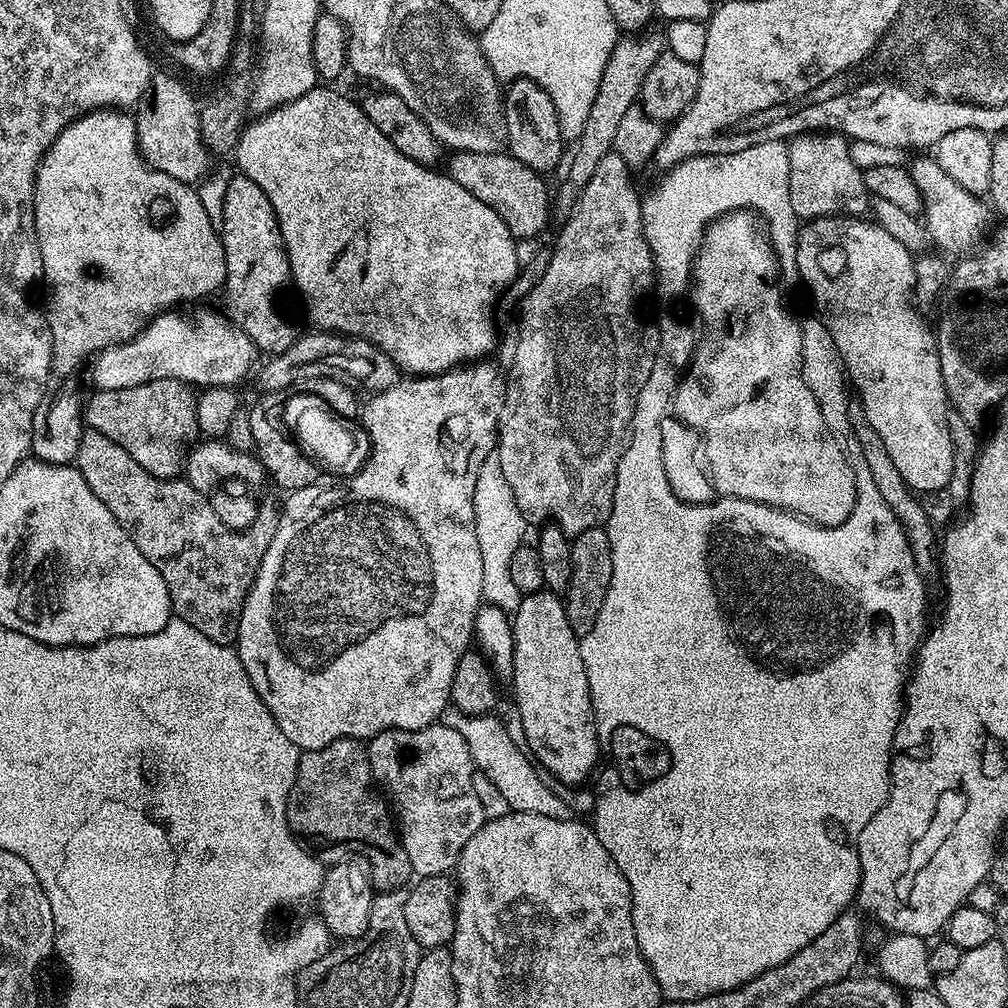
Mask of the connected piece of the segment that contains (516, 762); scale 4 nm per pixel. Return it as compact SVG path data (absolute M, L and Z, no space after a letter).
M452 706L445 711L442 722L462 734L472 755L473 765L484 772L490 782L494 782L494 786L498 786L499 793L506 798L511 811L546 814L548 817L565 819L569 815L567 802L548 789L547 782L536 773L535 766L528 761L529 753L520 752L519 746L512 741L511 734L502 725L496 724L494 717L496 716L492 714L464 716Z

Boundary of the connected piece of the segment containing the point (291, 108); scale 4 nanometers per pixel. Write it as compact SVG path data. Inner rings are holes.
M317 86L302 94L302 98L294 98L294 102L278 106L273 112L266 112L255 117L256 121L245 123L240 140L236 143L234 159L241 173L258 182L270 198L274 206L274 214L278 218L280 233L284 239L284 248L288 252L288 265L292 271L290 280L300 291L304 299L304 308L308 311L309 325L325 332L339 332L345 336L354 336L357 340L369 340L377 344L386 353L396 367L413 377L438 376L441 372L449 372L451 368L459 368L469 362L479 361L496 344L496 324L492 321L492 303L496 295L507 293L510 285L516 281L520 273L522 259L516 253L518 241L512 231L486 206L486 202L478 202L470 190L462 190L456 180L451 180L443 171L432 172L431 167L406 158L370 122L370 118L359 103L356 104L348 96L335 92L332 86Z

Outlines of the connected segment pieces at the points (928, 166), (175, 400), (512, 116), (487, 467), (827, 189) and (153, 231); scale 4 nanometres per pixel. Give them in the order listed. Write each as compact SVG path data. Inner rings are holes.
M918 154L914 160L909 161L908 169L911 177L914 178L914 184L918 186L920 197L923 199L924 207L922 209L924 215L924 225L929 233L929 239L935 242L942 248L941 251L948 252L964 252L969 249L971 251L980 241L984 234L985 236L991 231L992 216L994 217L993 209L979 195L975 195L970 191L966 191L954 178L948 176L938 164L935 157L928 154Z
M155 380L142 386L130 386L122 390L93 391L88 400L88 409L83 409L82 416L88 428L98 430L110 438L110 442L118 442L150 474L163 480L170 480L181 475L172 468L172 460L168 460L168 452L176 448L176 444L193 447L198 436L198 418L196 417L197 393L193 385L183 380Z
M517 78L507 85L504 92L504 121L508 130L507 151L518 158L518 162L541 174L549 174L559 166L564 156L566 137L560 132L558 114L550 94L546 94L538 82Z
M495 454L482 462L482 470L478 470L478 482L474 486L474 522L478 534L478 550L482 550L480 595L489 605L500 608L507 614L515 613L522 594L510 578L510 557L525 539L526 517L518 506L510 482L506 482L506 474L502 474L502 462Z
M801 134L787 145L790 206L801 221L841 214L859 217L869 211L870 197L864 174L852 159L849 145L849 141L840 134Z
M97 110L97 111L95 111L95 112L88 112L88 113L87 113L87 114L86 114L86 115L84 115L84 116L81 116L81 117L80 117L80 119L79 119L79 120L75 120L75 121L74 121L74 123L73 123L73 124L71 124L71 125L70 125L70 126L66 126L66 130L62 130L62 134L58 134L58 138L57 138L57 139L56 139L56 140L55 140L55 142L53 142L53 143L52 143L52 145L51 145L51 146L50 146L50 150L49 150L49 151L48 151L48 153L47 153L47 154L45 154L45 155L44 155L44 156L43 156L43 158L42 158L42 159L40 159L40 165L39 165L39 166L38 166L38 170L37 170L37 171L36 171L36 193L35 193L35 194L34 194L34 218L35 218L35 219L36 219L36 241L38 241L38 243L40 243L40 248L41 248L41 256L42 256L42 266L43 266L43 267L44 267L44 275L43 275L43 279L44 279L44 280L45 280L45 281L46 281L46 283L47 283L47 282L48 282L48 284L49 284L49 286L50 286L50 287L52 287L52 293L50 293L50 294L49 294L49 296L48 296L48 308L47 308L47 307L46 307L46 319L47 319L47 321L48 321L48 325L49 325L49 326L50 326L50 330L51 330L51 331L52 331L52 366L53 366L53 369L56 369L56 370L58 370L58 372L59 372L59 368L60 368L60 373L59 373L59 375L60 375L60 376L61 376L61 377L66 377L66 376L70 376L70 384L72 384L72 383L73 383L73 382L74 382L74 386L82 386L82 384L81 384L81 381L80 381L80 380L79 380L79 379L77 379L77 377L76 377L76 375L77 375L77 371L76 371L76 367L78 367L78 366L79 366L79 364L80 364L80 363L82 363L82 362L83 362L83 360L84 360L84 359L85 359L85 360L84 360L84 363L85 363L85 361L87 361L87 360L88 360L88 359L89 359L89 357L91 357L91 356L92 356L92 355L93 355L93 354L95 354L95 353L97 353L97 352L99 352L99 351L100 351L100 349L101 349L101 348L108 348L108 347L110 347L110 346L111 346L111 345L112 345L112 344L118 344L118 343L120 343L120 341L122 341L122 340L130 340L130 339L132 339L132 337L134 337L134 336L136 336L136 335L137 335L137 334L138 334L138 333L140 333L140 332L141 332L141 331L142 331L142 330L143 330L143 328L146 328L146 327L148 327L148 322L149 322L149 320L151 320L151 319L152 319L152 317L154 317L154 316L158 316L158 315L160 315L160 313L161 313L161 312L163 312L163 311L165 311L165 310L172 310L172 309L175 309L175 308L176 308L176 307L177 307L177 306L180 306L180 305L176 305L176 304L180 304L180 303L182 303L182 302L183 302L183 300L200 300L200 299L202 299L202 298L203 298L203 296L208 296L208 295L210 295L210 294L211 294L211 292L212 292L212 291L214 291L214 290L215 290L215 288L216 288L216 291L217 291L217 290L220 290L220 289L223 289L223 287L224 287L224 279L225 279L225 278L226 278L226 270L227 270L227 269L228 269L228 267L227 267L227 266L226 266L226 254L225 254L225 253L224 253L224 244L223 244L223 242L221 242L221 241L220 241L220 232L219 232L219 231L218 231L218 228L217 228L217 225L216 225L216 224L215 224L215 223L214 223L214 220L213 220L213 224L214 224L214 225L212 225L212 220L211 220L211 218L210 218L210 217L208 217L208 216L204 216L204 204L203 204L203 202L202 202L202 201L200 201L200 200L196 200L196 196L195 196L195 194L194 194L194 193L192 193L192 192L195 192L195 191L192 191L192 190L190 190L190 188L189 188L189 185L187 185L187 184L179 184L179 182L178 182L178 181L177 181L177 180L175 180L175 179L174 179L174 178L170 178L170 174L164 174L164 173L162 173L162 172L159 172L159 171L158 171L158 170L157 170L157 168L153 168L153 167L152 167L152 165L151 165L151 164L149 164L149 163L148 163L148 161L147 161L147 160L145 160L145 159L144 159L144 157L143 157L143 156L141 156L141 154L140 154L140 147L139 147L139 146L137 146L137 145L136 145L136 121L135 121L135 119L133 119L133 117L132 117L132 116L131 116L131 115L129 115L129 113L128 113L128 112L127 112L127 111L124 111L124 110Z

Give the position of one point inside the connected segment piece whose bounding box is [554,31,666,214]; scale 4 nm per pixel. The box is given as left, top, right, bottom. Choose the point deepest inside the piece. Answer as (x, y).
(630, 61)

